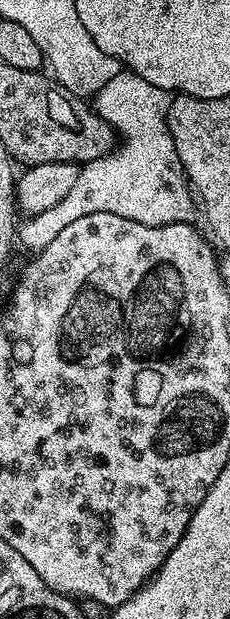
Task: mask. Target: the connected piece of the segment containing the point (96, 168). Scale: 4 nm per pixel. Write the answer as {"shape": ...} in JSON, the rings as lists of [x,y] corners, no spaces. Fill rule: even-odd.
{"shape":[[[122,69],[95,96],[95,110],[103,121],[107,121],[117,132],[120,143],[109,155],[84,164],[78,173],[78,180],[71,188],[71,193],[63,198],[54,208],[47,209],[38,215],[30,215],[20,224],[19,243],[30,247],[30,252],[42,251],[71,221],[79,221],[79,217],[87,217],[87,213],[115,213],[119,217],[127,217],[131,221],[139,221],[143,225],[175,225],[176,223],[193,223],[198,218],[199,207],[195,202],[191,184],[185,178],[185,170],[179,161],[179,153],[175,153],[175,141],[169,132],[167,113],[169,112],[170,92],[151,85],[151,81],[143,81],[131,70]]]}

